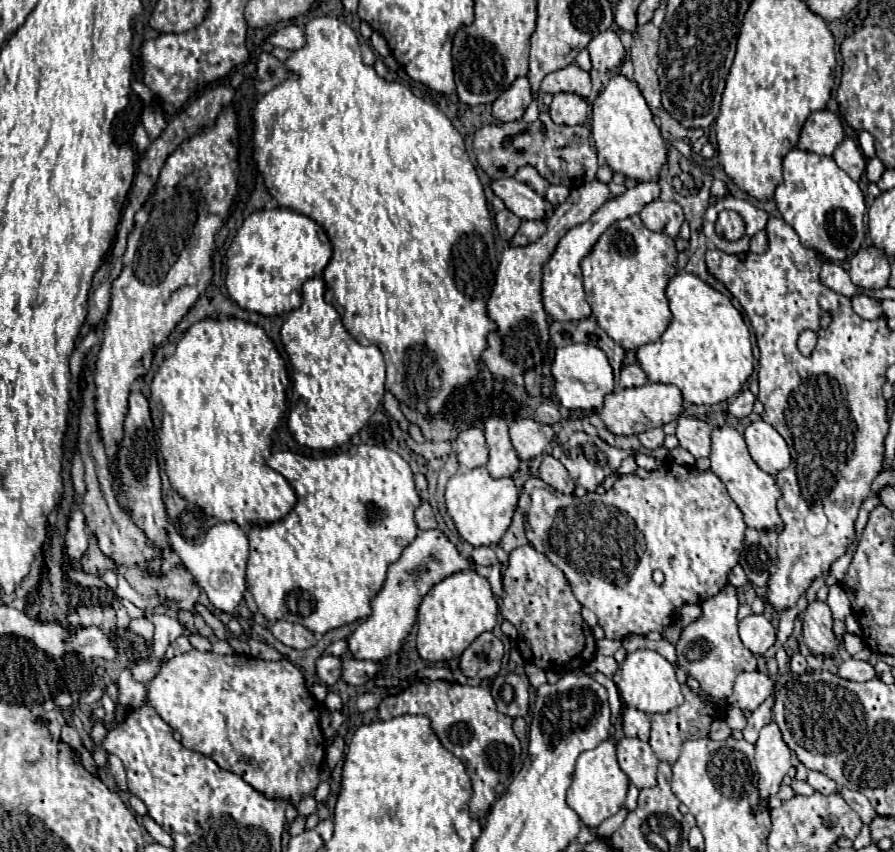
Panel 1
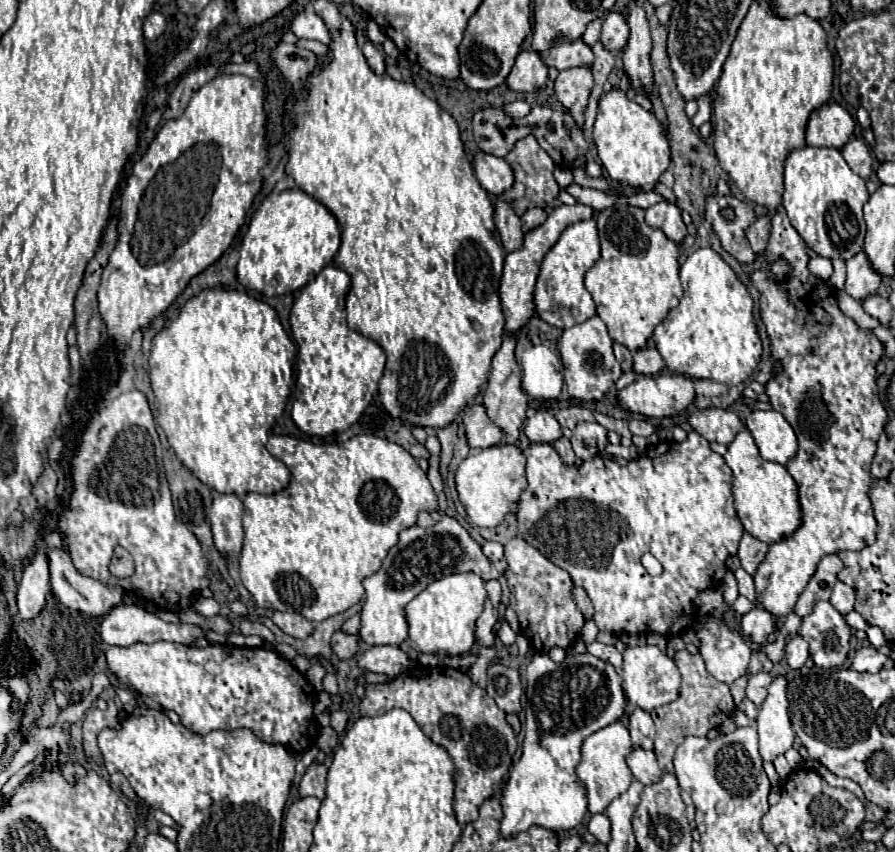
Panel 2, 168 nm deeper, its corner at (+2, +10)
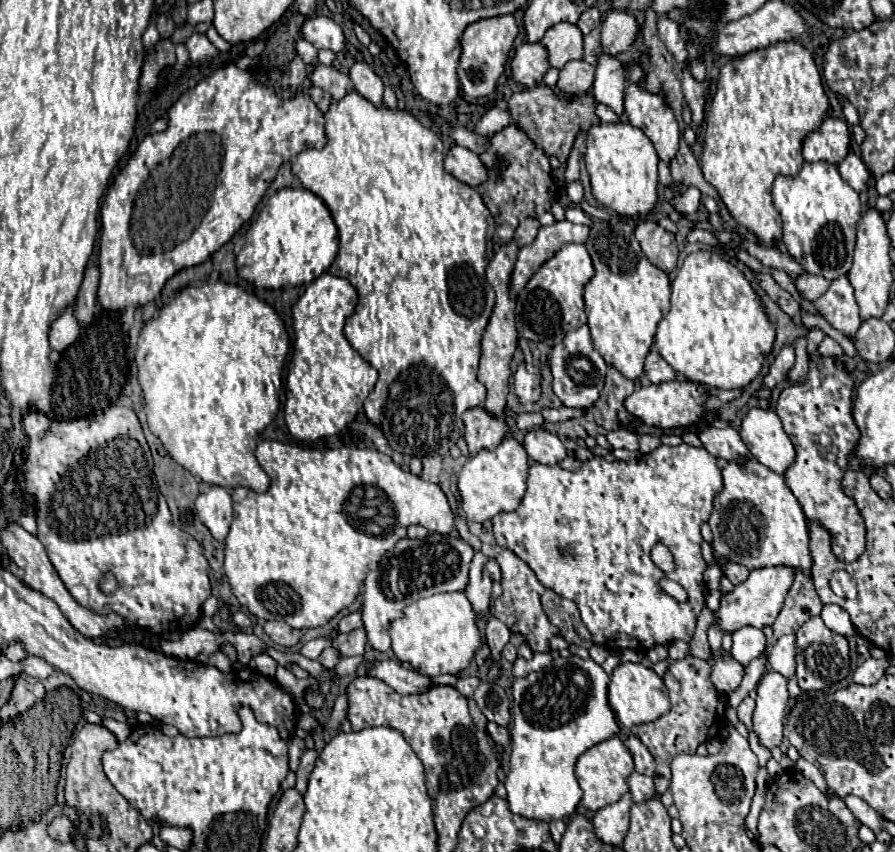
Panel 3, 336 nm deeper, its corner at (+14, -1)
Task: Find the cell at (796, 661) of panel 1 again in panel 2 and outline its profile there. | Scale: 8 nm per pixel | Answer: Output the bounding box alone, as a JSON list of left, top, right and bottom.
[786,635,808,669]

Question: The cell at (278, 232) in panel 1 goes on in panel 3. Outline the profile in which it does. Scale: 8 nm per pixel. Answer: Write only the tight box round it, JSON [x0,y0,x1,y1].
[236,188,338,290]

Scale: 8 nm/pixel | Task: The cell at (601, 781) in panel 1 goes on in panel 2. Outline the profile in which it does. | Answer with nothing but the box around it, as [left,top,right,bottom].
[576,721,632,813]

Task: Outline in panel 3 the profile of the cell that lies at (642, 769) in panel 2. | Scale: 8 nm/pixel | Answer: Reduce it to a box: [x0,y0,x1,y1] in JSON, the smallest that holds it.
[628,772,656,802]

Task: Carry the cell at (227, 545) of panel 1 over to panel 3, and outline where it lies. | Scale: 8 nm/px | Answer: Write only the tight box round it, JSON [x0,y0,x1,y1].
[195,486,232,540]

